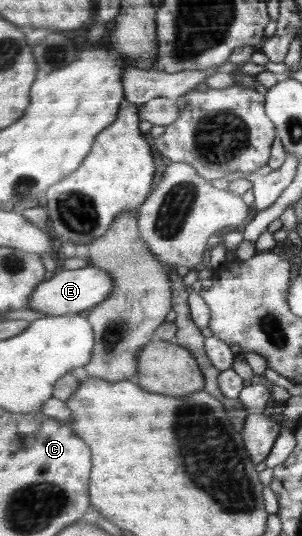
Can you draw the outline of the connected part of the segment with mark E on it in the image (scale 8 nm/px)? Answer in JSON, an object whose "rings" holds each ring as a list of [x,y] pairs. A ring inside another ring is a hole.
{"rings":[[[94,266],[80,268],[80,270],[59,269],[56,274],[40,285],[30,296],[25,308],[37,310],[46,315],[62,316],[80,313],[83,310],[90,310],[99,305],[102,301],[111,296],[115,288],[115,280],[108,272],[102,271]]]}

